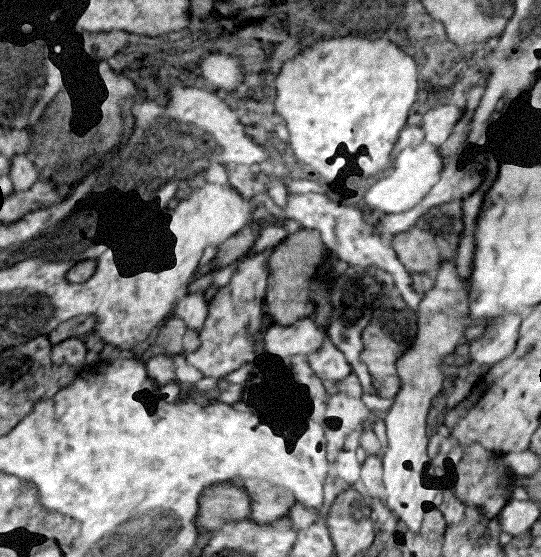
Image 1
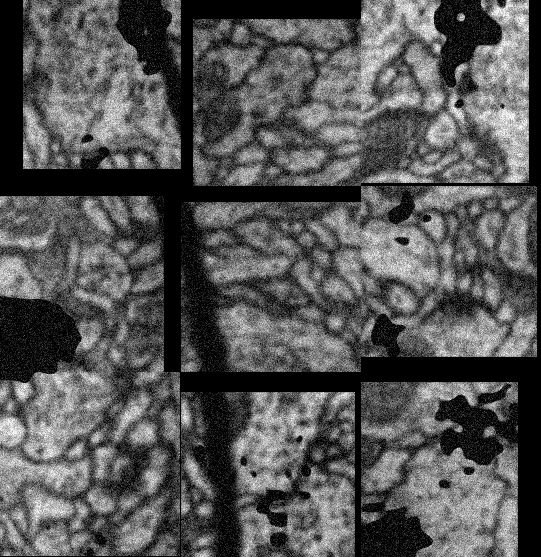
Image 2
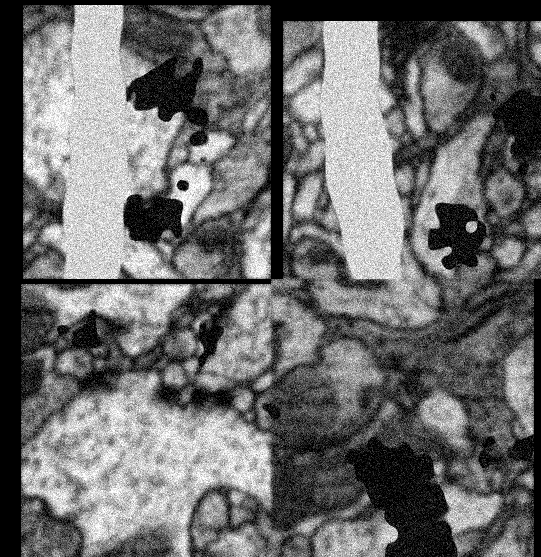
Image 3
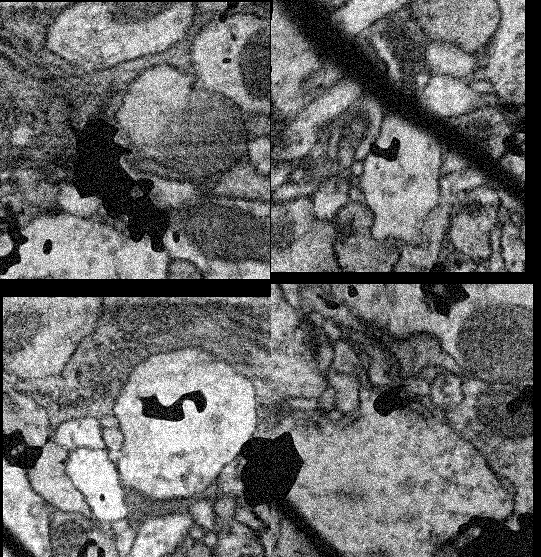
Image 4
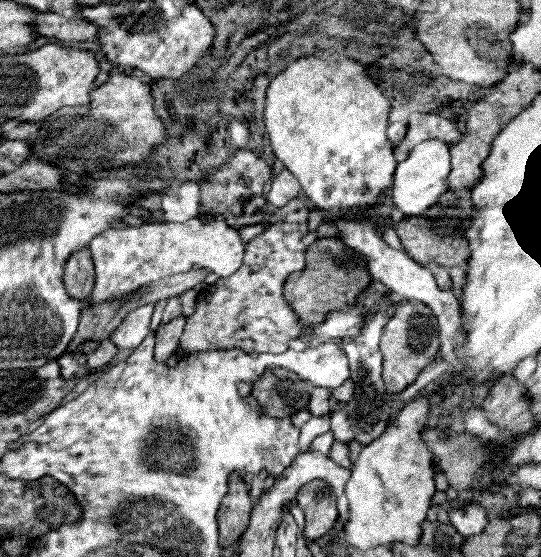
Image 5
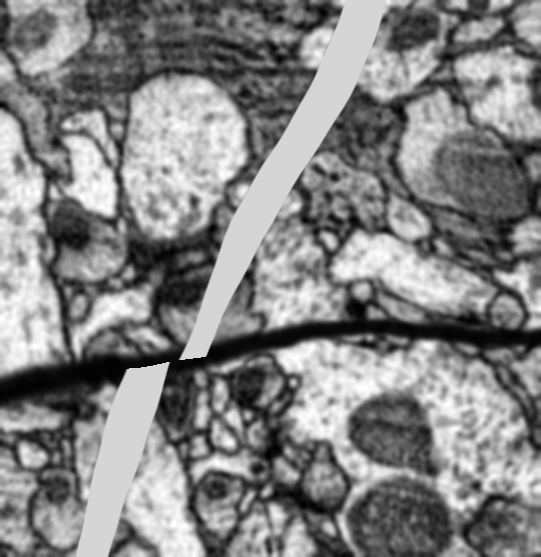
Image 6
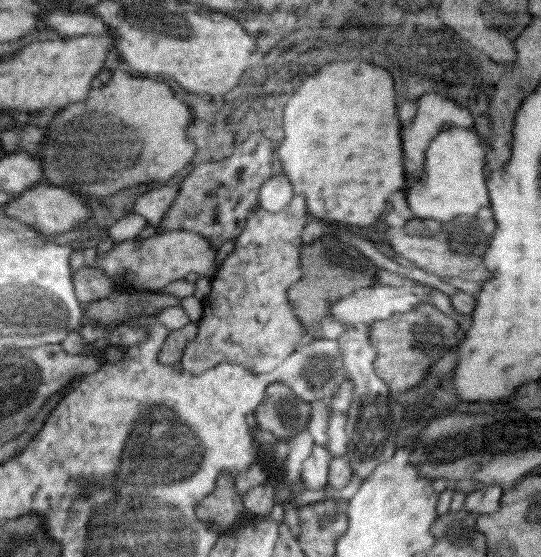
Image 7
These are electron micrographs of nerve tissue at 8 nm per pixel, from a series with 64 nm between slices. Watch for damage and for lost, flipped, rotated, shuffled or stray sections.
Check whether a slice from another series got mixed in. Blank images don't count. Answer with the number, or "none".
2

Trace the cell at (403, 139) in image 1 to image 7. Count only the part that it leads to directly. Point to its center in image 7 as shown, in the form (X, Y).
(406, 113)

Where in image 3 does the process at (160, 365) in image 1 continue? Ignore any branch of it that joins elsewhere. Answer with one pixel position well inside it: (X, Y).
(174, 377)

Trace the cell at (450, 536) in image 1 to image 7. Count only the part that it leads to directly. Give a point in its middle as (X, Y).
(524, 534)

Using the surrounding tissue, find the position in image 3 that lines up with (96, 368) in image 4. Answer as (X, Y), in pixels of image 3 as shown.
(205, 85)

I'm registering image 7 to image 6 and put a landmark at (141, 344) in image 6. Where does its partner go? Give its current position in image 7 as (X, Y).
(386, 305)

